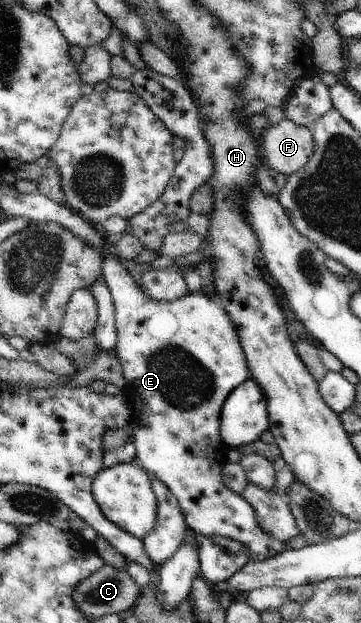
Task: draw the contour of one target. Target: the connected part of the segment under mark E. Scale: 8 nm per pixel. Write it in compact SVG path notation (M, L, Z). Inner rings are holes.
M107 252L104 262L102 262L102 275L104 276L103 280L110 290L115 305L115 326L118 338L118 342L116 342L116 353L118 360L121 362L123 376L127 383L120 394L128 398L130 410L132 410L128 429L131 434L131 440L134 442L136 448L136 458L134 458L133 464L146 471L151 478L160 480L160 482L176 496L176 499L180 502L186 525L189 527L189 530L197 536L226 536L226 538L238 540L238 542L242 542L242 544L248 548L248 554L250 554L251 560L268 560L268 558L272 558L272 556L276 557L276 554L280 554L280 552L286 549L284 542L274 540L270 534L266 534L266 532L260 528L258 520L256 520L254 508L252 508L240 494L231 492L222 484L221 473L224 463L226 462L225 456L227 450L224 447L220 435L220 416L222 408L228 396L250 375L248 360L246 360L246 354L244 354L244 350L242 350L240 338L238 338L238 334L236 334L236 330L234 330L234 324L232 324L230 314L224 310L224 306L221 306L216 299L208 298L208 296L204 296L204 294L190 293L184 296L184 298L178 298L178 300L172 302L152 300L146 292L140 290L135 278L122 266L122 262L120 262L113 252Z

